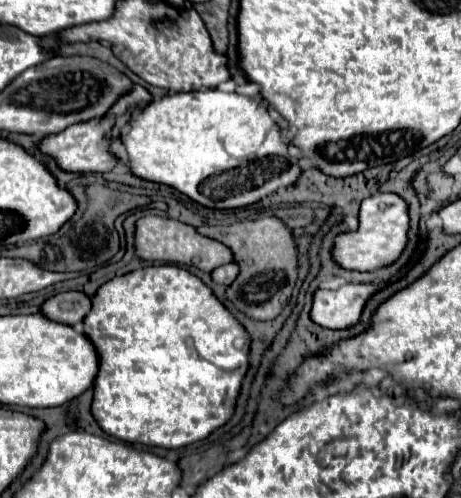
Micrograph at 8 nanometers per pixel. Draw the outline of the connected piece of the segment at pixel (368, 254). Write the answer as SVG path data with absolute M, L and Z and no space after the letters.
M375 194L361 202L359 226L355 232L345 232L335 238L331 256L333 260L347 270L375 270L379 266L393 264L407 242L407 204L397 194Z

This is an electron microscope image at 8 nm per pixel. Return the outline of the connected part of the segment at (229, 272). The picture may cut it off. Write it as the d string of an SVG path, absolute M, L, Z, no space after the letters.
M231 262L231 264L223 264L223 266L219 266L219 268L215 268L213 272L211 272L211 280L215 282L215 284L225 284L225 286L229 286L235 278L237 278L237 264L235 262Z

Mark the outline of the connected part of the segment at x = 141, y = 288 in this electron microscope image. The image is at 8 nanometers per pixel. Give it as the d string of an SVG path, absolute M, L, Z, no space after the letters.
M171 264L145 266L139 270L127 272L123 276L111 278L103 286L99 286L99 290L93 294L93 308L89 310L89 316L85 316L83 332L91 340L91 344L95 346L95 352L99 356L99 372L97 372L97 378L93 384L91 414L105 434L115 436L127 444L159 446L159 448L171 450L171 448L181 448L181 446L189 446L197 440L203 440L215 428L223 426L231 418L235 398L239 394L239 384L241 384L241 378L245 376L245 368L249 362L249 336L247 336L245 328L229 314L229 310L215 298L211 288L207 288L195 274L187 272L185 268L177 268Z

